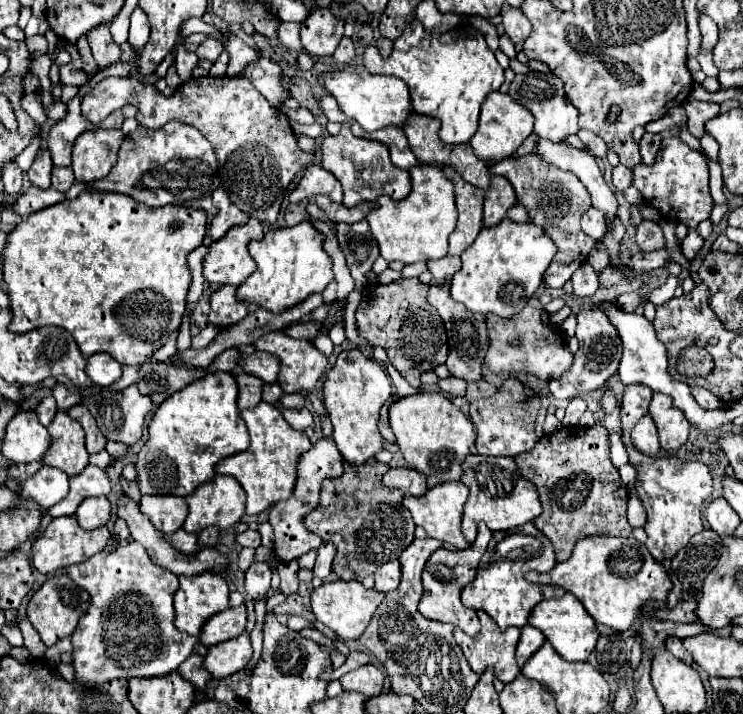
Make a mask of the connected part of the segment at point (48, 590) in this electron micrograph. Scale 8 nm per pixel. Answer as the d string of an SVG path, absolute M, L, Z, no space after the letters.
M54 575L32 595L28 603L28 619L40 633L46 647L52 647L56 641L70 637L74 633L78 619L86 613L88 607L90 607L90 593L86 589L78 587L68 575Z

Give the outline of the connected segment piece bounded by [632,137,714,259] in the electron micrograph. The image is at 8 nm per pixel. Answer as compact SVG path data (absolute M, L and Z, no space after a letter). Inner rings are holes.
M668 137L668 139L662 139L662 147L654 165L648 167L640 163L632 171L634 171L632 185L644 195L646 203L656 207L662 217L670 217L670 221L684 221L688 225L688 235L684 239L682 253L686 255L686 259L694 259L700 247L704 245L704 239L696 233L696 225L708 219L714 207L712 195L708 189L708 161L704 153L690 149L678 137Z

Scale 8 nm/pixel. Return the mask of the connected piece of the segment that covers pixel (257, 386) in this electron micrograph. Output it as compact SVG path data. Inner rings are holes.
M240 373L234 375L236 383L238 383L238 407L240 409L250 409L256 407L262 401L262 381L254 375L248 373Z

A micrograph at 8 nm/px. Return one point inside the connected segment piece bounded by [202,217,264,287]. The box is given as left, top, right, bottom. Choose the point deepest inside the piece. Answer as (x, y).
(228, 261)

